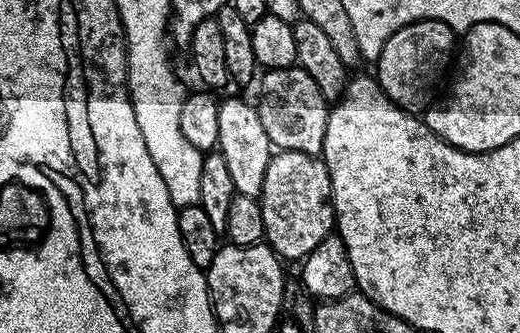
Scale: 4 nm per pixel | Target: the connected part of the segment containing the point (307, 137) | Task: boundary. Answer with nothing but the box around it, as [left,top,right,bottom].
[260,64,330,155]

